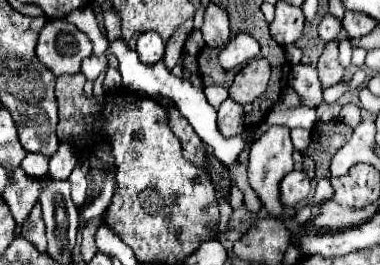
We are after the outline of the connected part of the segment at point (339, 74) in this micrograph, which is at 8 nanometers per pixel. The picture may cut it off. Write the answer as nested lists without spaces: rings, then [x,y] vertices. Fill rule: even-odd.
[[[331,40],[331,42],[325,46],[325,52],[323,52],[321,58],[319,58],[317,70],[319,70],[319,80],[321,80],[321,86],[323,86],[323,88],[329,88],[329,86],[333,86],[333,84],[337,84],[337,82],[343,80],[345,70],[343,70],[343,66],[339,64],[337,40]]]

